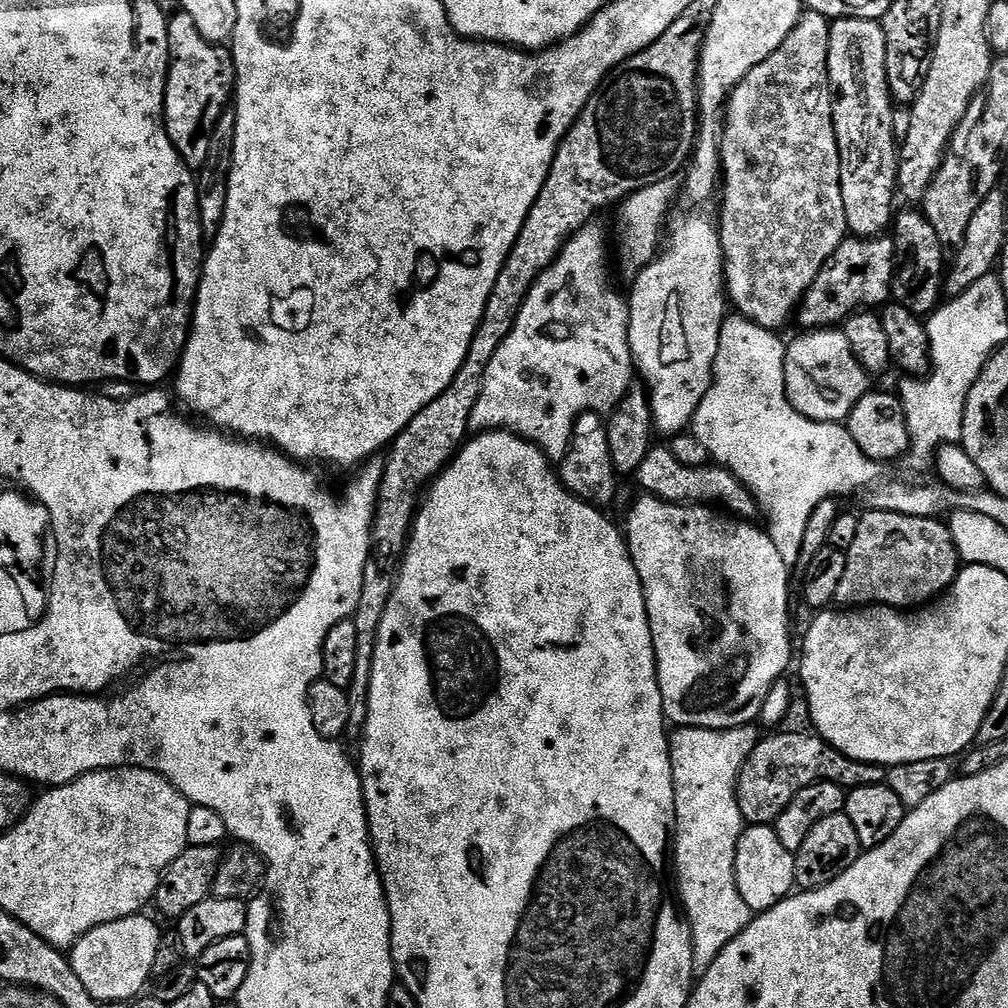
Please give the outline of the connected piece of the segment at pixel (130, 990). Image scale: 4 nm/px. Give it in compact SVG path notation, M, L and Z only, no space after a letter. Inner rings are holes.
M137 914L122 918L118 922L103 924L79 937L70 949L70 959L78 978L82 978L82 986L86 986L86 990L90 990L93 998L101 1002L106 1000L131 1001L145 991L152 976L154 958L161 946L159 926L148 917L148 914Z

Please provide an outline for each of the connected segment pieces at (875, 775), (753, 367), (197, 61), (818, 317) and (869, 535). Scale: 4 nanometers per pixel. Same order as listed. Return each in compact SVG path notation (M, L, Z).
M793 699L790 710L786 710L786 718L782 718L782 722L767 735L765 740L764 737L757 739L736 783L738 810L742 810L749 825L775 825L778 814L790 806L790 798L814 782L825 780L851 790L858 786L882 784L888 779L888 768L885 765L852 760L833 744L827 744L814 726L807 699Z
M730 314L725 317L722 330L719 334L719 350L718 357L715 358L715 370L706 397L699 403L698 410L695 412L695 418L692 420L690 430L693 436L704 445L704 451L709 457L712 456L717 465L721 468L727 468L728 471L734 473L748 487L748 491L756 497L758 508L761 513L768 515L768 520L772 523L770 527L770 535L774 546L778 549L778 555L782 557L782 562L786 562L786 566L792 570L796 568L796 564L801 563L800 555L802 554L802 538L806 535L806 522L810 522L810 514L814 514L818 502L826 502L833 498L841 498L847 492L856 492L859 488L864 488L867 484L872 484L880 476L881 465L875 460L868 460L861 452L850 450L850 441L848 439L848 429L843 423L820 424L816 420L806 418L802 414L798 414L798 410L794 410L793 404L789 401L786 394L785 384L785 354L787 347L785 341L781 341L775 331L769 328L758 326L752 320L746 319L739 314Z
M182 10L168 16L168 81L164 91L164 129L185 166L193 170L204 167L206 154L210 154L210 142L214 138L214 130L222 118L222 114L230 106L236 86L236 67L232 61L232 53L227 47L212 44L202 34L198 34L198 26L190 14Z
M891 235L845 238L800 302L798 320L800 316L801 329L832 330L843 325L857 310L872 310L889 303L896 270L896 242Z
M875 510L876 512L863 513L858 522L858 535L854 538L854 543L849 546L846 551L846 571L842 573L842 582L838 586L838 594L835 603L840 606L871 606L874 604L883 604L886 608L899 608L901 610L912 610L917 606L927 605L929 602L941 597L948 588L956 580L956 573L962 567L962 561L958 550L954 546L954 538L950 534L947 523L943 519L933 518L930 516L907 516L906 514L898 514L887 510Z

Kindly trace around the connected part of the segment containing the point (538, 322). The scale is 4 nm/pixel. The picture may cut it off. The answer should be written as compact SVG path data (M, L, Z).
M586 224L582 230L575 232L557 260L536 279L536 285L530 290L514 322L514 330L510 330L486 366L482 390L470 418L473 433L493 430L513 432L523 440L537 444L549 460L559 462L568 453L577 418L587 411L611 413L618 402L622 402L629 388L633 387L634 365L628 337L628 301L625 293L620 293L612 285L612 276L608 273L610 236L598 224Z

